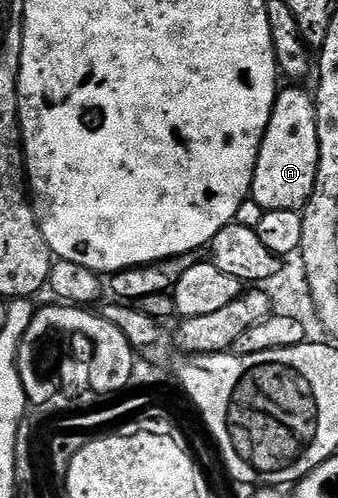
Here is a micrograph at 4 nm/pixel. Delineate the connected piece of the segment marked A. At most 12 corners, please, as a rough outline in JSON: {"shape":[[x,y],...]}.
{"shape":[[280,89],[249,198],[298,210],[317,180],[315,100]]}

